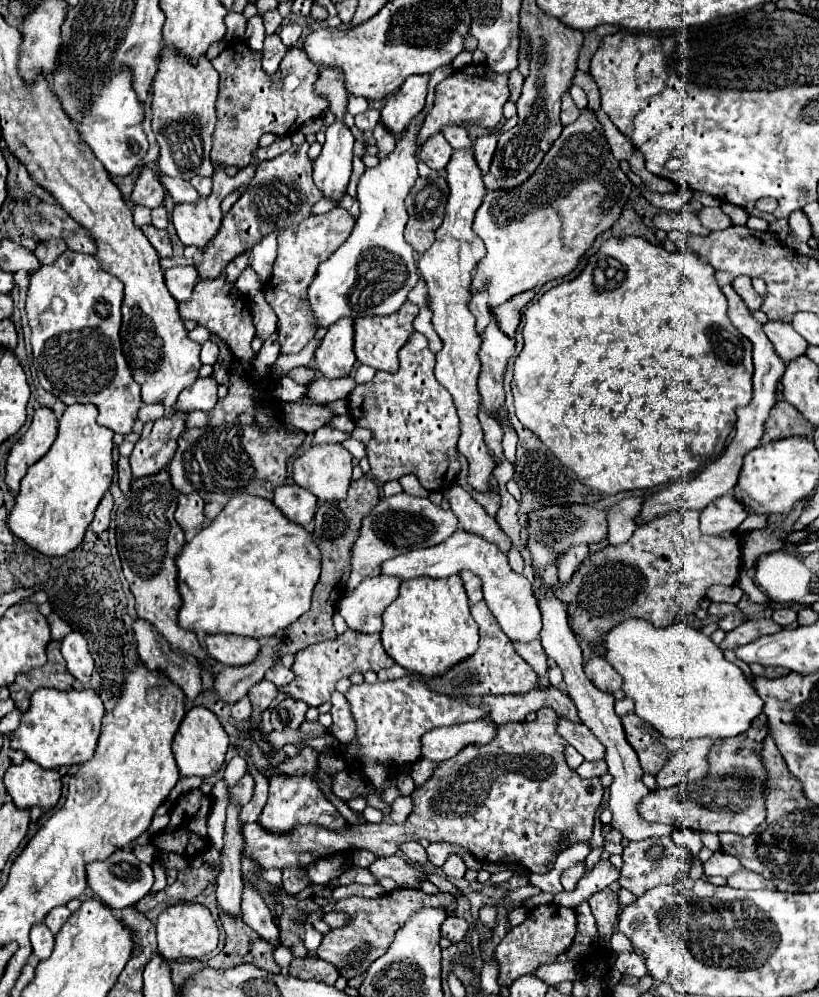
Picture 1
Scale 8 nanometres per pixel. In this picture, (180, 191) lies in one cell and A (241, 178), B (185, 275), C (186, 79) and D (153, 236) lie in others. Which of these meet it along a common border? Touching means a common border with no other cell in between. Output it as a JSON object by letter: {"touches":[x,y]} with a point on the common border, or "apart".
{"A":{"touches":[188,202]},"B":"apart","C":{"touches":[170,175]},"D":"apart"}

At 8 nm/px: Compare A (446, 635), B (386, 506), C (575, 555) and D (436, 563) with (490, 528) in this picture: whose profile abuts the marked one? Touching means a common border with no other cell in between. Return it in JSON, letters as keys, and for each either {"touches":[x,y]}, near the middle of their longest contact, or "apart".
{"A":"apart","B":{"touches":[456,516]},"C":"apart","D":{"touches":[485,539]}}

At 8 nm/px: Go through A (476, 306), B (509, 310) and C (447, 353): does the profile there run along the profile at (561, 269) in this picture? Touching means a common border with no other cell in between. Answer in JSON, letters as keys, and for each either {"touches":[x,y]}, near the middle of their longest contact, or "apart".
{"A":{"touches":[487,298]},"B":{"touches":[513,296]},"C":{"touches":[481,241]}}

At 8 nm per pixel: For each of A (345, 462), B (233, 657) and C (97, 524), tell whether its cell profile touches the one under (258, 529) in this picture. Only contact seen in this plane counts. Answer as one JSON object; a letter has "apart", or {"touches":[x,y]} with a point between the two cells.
{"A":{"touches":[306,489]},"B":{"touches":[235,634]},"C":"apart"}

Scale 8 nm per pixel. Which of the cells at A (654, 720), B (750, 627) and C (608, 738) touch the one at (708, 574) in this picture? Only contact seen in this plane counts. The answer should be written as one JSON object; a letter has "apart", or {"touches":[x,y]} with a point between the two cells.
{"A":{"touches":[638,618]},"B":"apart","C":{"touches":[565,610]}}

